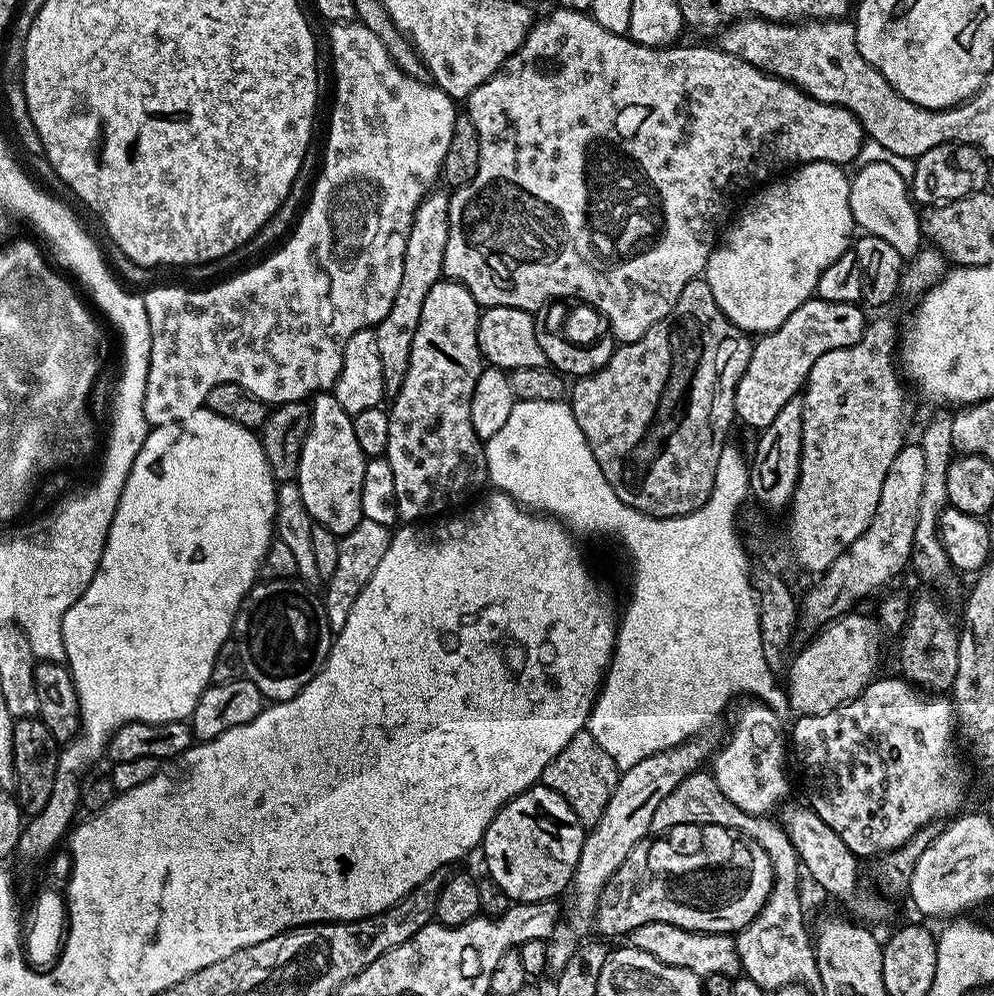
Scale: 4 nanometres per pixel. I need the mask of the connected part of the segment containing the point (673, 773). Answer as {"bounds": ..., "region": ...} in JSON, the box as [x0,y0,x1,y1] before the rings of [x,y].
{"bounds":[570,734,714,919],"region":[[[701,734],[670,750],[650,754],[650,758],[644,758],[638,762],[638,766],[630,766],[621,771],[618,786],[614,786],[614,794],[610,802],[606,802],[602,818],[593,828],[587,829],[581,857],[570,885],[571,894],[576,895],[572,908],[582,919],[593,919],[596,903],[608,879],[620,869],[622,862],[633,859],[632,851],[639,846],[640,839],[652,832],[652,819],[654,810],[658,810],[658,802],[662,802],[662,798],[666,798],[666,794],[670,794],[678,782],[701,771],[703,764],[700,763],[713,755],[714,744],[712,748],[706,737]]]}

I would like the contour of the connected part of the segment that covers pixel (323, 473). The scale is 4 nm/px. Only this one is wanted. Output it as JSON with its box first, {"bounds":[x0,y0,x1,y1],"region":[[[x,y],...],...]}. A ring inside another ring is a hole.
{"bounds":[295,394,366,538],"region":[[[317,394],[310,400],[308,431],[304,433],[304,441],[300,447],[298,470],[295,484],[302,490],[302,502],[306,502],[306,510],[310,514],[313,525],[320,525],[332,531],[337,538],[350,534],[354,526],[364,519],[362,514],[362,474],[366,457],[362,446],[358,446],[358,438],[354,435],[352,417],[338,406],[335,395]]]}

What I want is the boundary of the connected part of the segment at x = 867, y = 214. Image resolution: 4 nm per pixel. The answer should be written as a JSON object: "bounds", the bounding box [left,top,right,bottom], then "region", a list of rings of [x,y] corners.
{"bounds":[849,163,924,260],"region":[[[889,163],[863,164],[858,170],[849,181],[853,223],[867,235],[890,242],[905,260],[912,259],[920,251],[924,239],[922,222],[919,213],[916,214],[918,210],[911,198],[908,182]]]}

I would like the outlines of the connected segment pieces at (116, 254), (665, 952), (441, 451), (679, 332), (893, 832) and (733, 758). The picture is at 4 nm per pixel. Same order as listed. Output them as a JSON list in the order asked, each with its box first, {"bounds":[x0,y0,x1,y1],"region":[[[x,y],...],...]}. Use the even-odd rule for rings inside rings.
[{"bounds":[106,190,302,290],"region":[[[294,190],[286,198],[286,202],[281,206],[281,208],[278,209],[278,211],[276,211],[276,213],[263,224],[263,226],[260,228],[260,233],[252,237],[252,239],[244,245],[242,251],[237,250],[230,253],[230,255],[226,257],[226,262],[211,260],[211,262],[208,264],[190,264],[184,267],[180,267],[175,264],[164,264],[161,268],[143,268],[140,264],[135,264],[130,258],[126,258],[126,254],[122,254],[122,250],[118,250],[114,246],[107,249],[106,259],[112,271],[116,273],[117,277],[119,277],[119,279],[123,281],[125,285],[135,286],[140,290],[147,290],[150,288],[171,288],[173,286],[180,285],[211,286],[213,284],[218,284],[221,280],[233,275],[234,270],[239,269],[241,265],[245,263],[245,261],[243,262],[244,254],[252,256],[255,254],[255,252],[261,251],[260,253],[263,253],[265,251],[263,248],[266,247],[267,244],[273,243],[272,245],[275,245],[277,241],[279,241],[281,237],[283,237],[285,233],[287,233],[289,229],[293,227],[301,204],[302,196],[300,200],[299,191]],[[132,284],[137,284],[137,286]]]},{"bounds":[626,922,742,978],"region":[[[646,922],[628,933],[626,940],[631,947],[658,958],[658,962],[666,966],[685,968],[701,978],[710,974],[735,977],[741,971],[742,961],[736,949],[736,941],[723,932],[691,932],[670,922]]]},{"bounds":[386,278,489,522],"region":[[[447,278],[430,286],[430,294],[426,294],[426,302],[422,302],[422,318],[418,318],[414,346],[410,346],[410,366],[398,394],[391,401],[392,408],[387,409],[390,442],[386,459],[390,462],[390,470],[394,470],[396,515],[401,521],[420,522],[459,509],[467,496],[474,495],[483,484],[489,483],[485,445],[478,434],[474,434],[470,422],[470,398],[474,398],[474,386],[482,371],[478,346],[481,311],[465,284]]]},{"bounds":[570,278,753,516],"region":[[[697,278],[688,283],[686,290],[682,290],[678,302],[674,302],[674,310],[670,310],[670,314],[666,314],[666,318],[662,318],[662,322],[654,322],[654,326],[650,326],[650,330],[646,330],[646,334],[642,334],[642,338],[638,338],[638,342],[620,344],[613,351],[610,362],[606,362],[606,366],[602,366],[602,370],[589,376],[579,377],[573,383],[576,384],[573,388],[571,385],[570,407],[578,422],[578,430],[582,430],[602,474],[606,474],[606,482],[610,482],[614,494],[618,494],[618,498],[622,498],[622,502],[626,502],[626,506],[634,506],[634,510],[647,516],[685,516],[698,510],[708,501],[718,470],[718,454],[722,454],[727,441],[724,439],[727,438],[728,431],[731,430],[732,424],[734,425],[736,420],[734,394],[738,390],[738,382],[750,362],[753,343],[753,337],[749,333],[734,326],[734,322],[730,322],[730,318],[726,318],[726,314],[722,314],[718,302],[714,302],[714,293],[710,291],[708,281]]]},{"bounds":[790,676,968,858],"region":[[[888,676],[885,680],[873,679],[871,684],[867,684],[852,700],[847,700],[842,706],[838,706],[826,714],[801,716],[795,721],[797,724],[793,726],[792,732],[790,728],[790,748],[794,753],[794,760],[796,756],[797,762],[800,763],[801,774],[804,775],[804,788],[808,791],[807,803],[816,811],[818,818],[822,818],[822,822],[826,822],[826,826],[830,826],[830,830],[834,830],[834,834],[838,834],[842,838],[842,842],[846,842],[846,846],[850,846],[850,850],[858,858],[865,858],[864,856],[880,858],[889,852],[895,852],[918,829],[926,827],[933,821],[940,822],[943,816],[951,817],[953,814],[959,813],[961,811],[960,799],[968,792],[968,776],[964,773],[963,766],[956,761],[958,721],[951,699],[944,694],[937,695],[935,698],[925,698],[907,680],[893,676]]]},{"bounds":[710,704,790,816],"region":[[[745,704],[748,705],[737,714],[732,724],[728,741],[721,748],[719,745],[710,771],[718,782],[718,788],[722,794],[726,794],[726,798],[730,798],[730,802],[755,816],[768,816],[781,807],[785,799],[783,796],[788,792],[788,772],[784,769],[784,759],[787,756],[789,759],[790,752],[786,747],[786,732],[780,729],[783,728],[781,721],[764,704]]]}]

